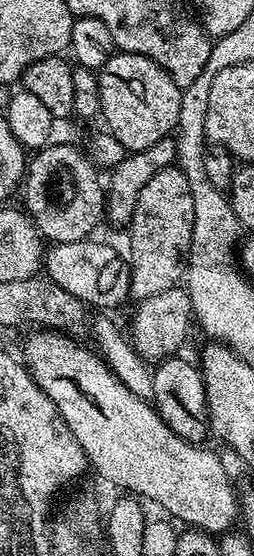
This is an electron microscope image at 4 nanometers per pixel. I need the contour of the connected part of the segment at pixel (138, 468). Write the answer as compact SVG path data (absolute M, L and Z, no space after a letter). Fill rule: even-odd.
M59 331L29 333L22 352L28 373L58 407L93 470L96 468L120 491L161 505L169 518L185 521L184 525L193 530L219 535L237 524L238 491L222 471L215 452L174 435L155 408L122 387L99 352L91 349L91 353L79 345L75 336Z

